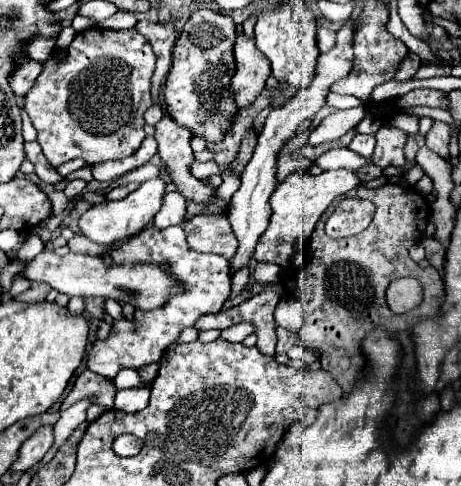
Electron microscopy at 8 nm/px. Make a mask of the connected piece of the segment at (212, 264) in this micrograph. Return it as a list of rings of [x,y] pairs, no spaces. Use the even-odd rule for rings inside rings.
[[[152,226],[144,228],[142,232],[138,232],[136,236],[132,238],[126,238],[124,242],[108,248],[108,254],[114,262],[154,262],[154,264],[162,264],[162,266],[168,266],[168,270],[172,274],[176,274],[176,278],[180,278],[186,286],[188,286],[188,292],[186,294],[180,294],[176,298],[172,298],[162,310],[154,310],[154,312],[140,312],[136,310],[134,312],[134,320],[126,320],[122,318],[120,322],[114,322],[112,326],[112,332],[110,332],[110,338],[108,340],[98,340],[90,354],[88,354],[88,370],[112,380],[122,368],[134,368],[138,370],[140,366],[146,366],[150,362],[156,362],[162,358],[162,352],[164,348],[168,348],[184,328],[188,326],[194,326],[194,322],[204,316],[204,314],[212,314],[212,312],[218,312],[222,310],[224,302],[228,300],[230,296],[230,264],[228,260],[220,258],[220,256],[214,256],[214,254],[196,254],[192,250],[188,250],[188,244],[186,244],[186,236],[184,236],[184,230],[182,226],[170,226],[166,230],[156,230]]]

